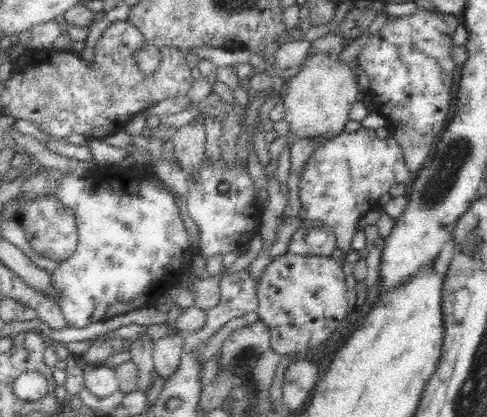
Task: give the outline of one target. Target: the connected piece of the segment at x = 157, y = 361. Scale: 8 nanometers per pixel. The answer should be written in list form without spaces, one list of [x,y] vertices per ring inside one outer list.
[[[178,332],[158,338],[153,342],[153,362],[155,375],[168,379],[176,373],[180,365],[184,349],[184,338],[178,336]]]

